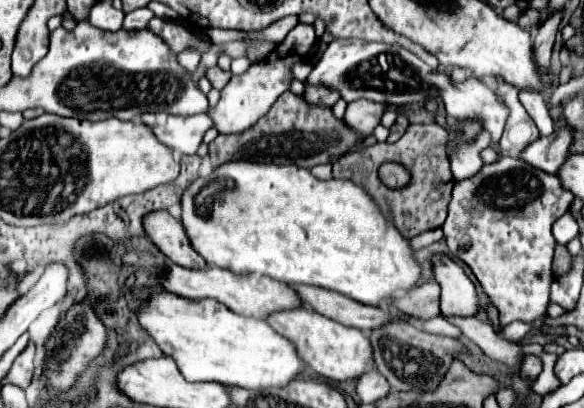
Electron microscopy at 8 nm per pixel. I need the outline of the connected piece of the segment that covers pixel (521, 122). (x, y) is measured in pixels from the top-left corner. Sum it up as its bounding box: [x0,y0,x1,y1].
[494,81,540,153]

